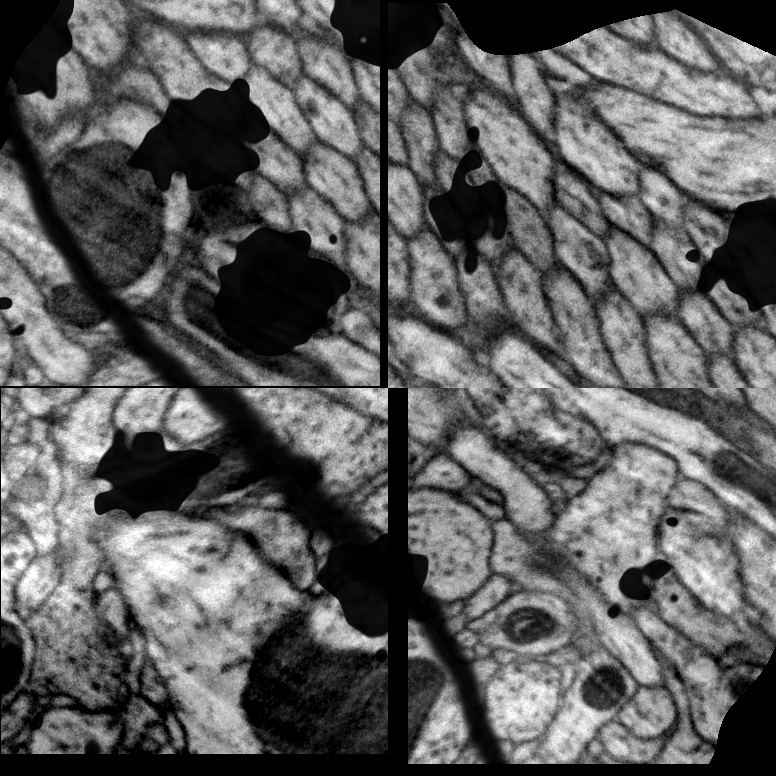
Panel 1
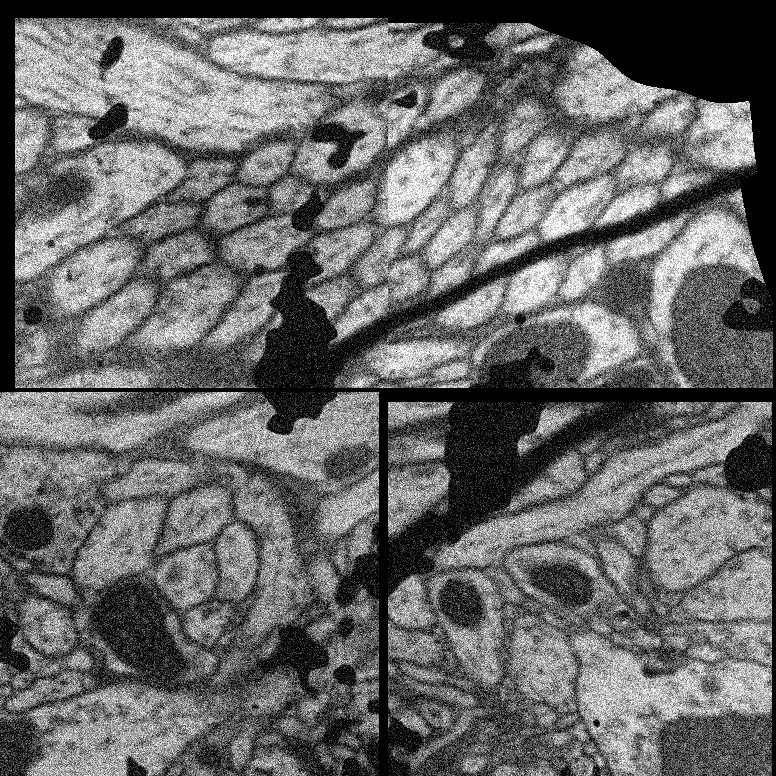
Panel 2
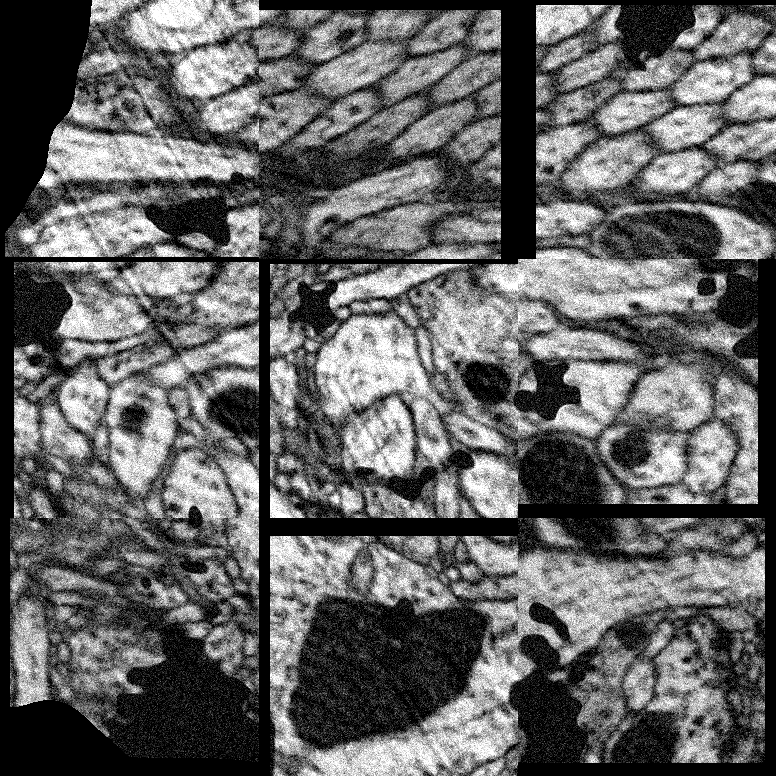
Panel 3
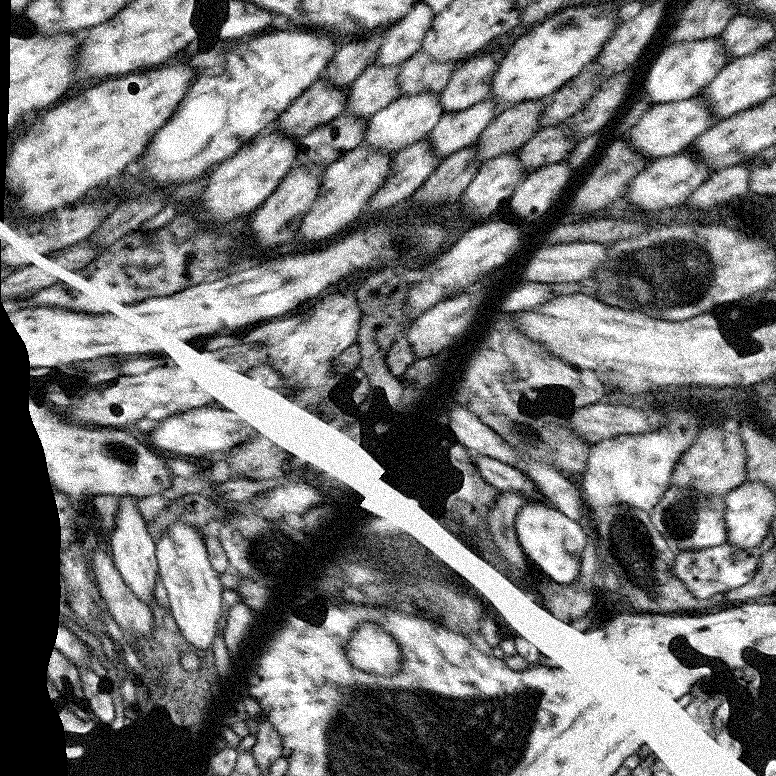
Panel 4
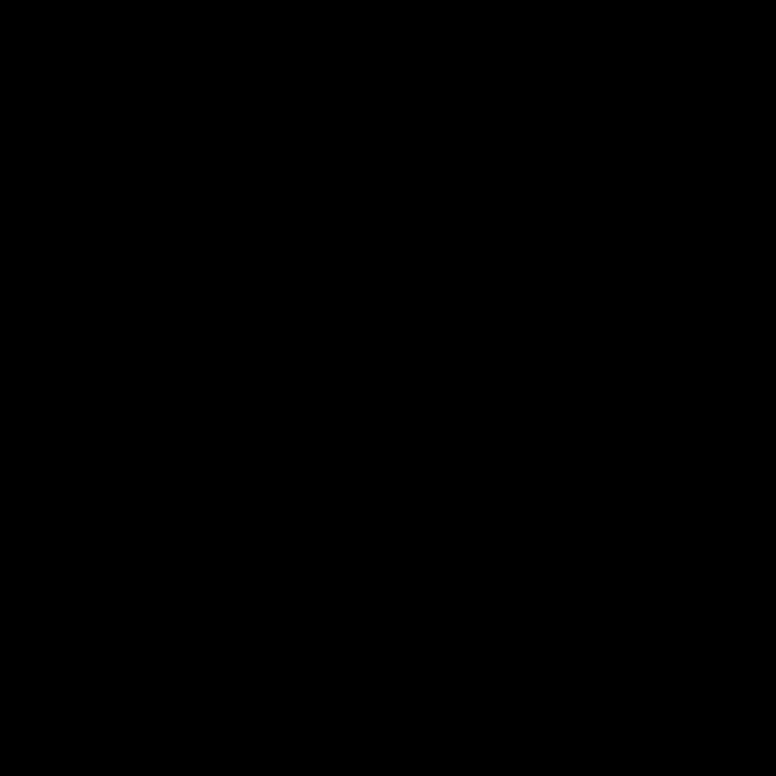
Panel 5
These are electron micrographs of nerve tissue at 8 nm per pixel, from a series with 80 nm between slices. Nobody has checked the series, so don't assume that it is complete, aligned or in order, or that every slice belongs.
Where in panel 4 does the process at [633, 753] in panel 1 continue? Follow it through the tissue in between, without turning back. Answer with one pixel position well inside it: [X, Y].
[129, 614]

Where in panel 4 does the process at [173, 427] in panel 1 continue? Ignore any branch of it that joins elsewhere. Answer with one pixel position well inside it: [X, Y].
[689, 521]

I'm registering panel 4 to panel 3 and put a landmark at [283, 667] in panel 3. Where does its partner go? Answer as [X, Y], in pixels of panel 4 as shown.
[301, 757]

